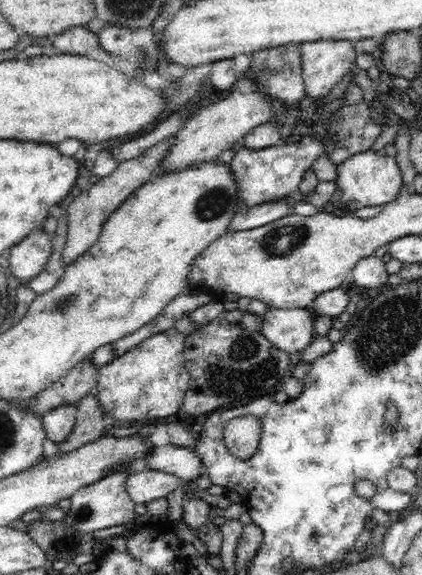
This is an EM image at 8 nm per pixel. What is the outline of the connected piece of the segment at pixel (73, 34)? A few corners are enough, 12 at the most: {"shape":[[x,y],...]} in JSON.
{"shape":[[74,26],[50,38],[58,53],[86,55],[99,47],[96,33]]}

